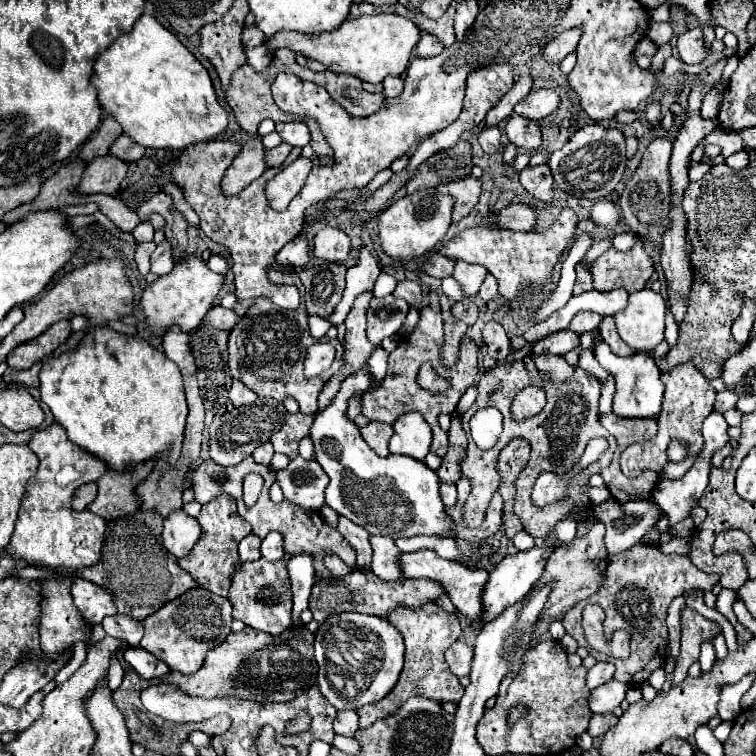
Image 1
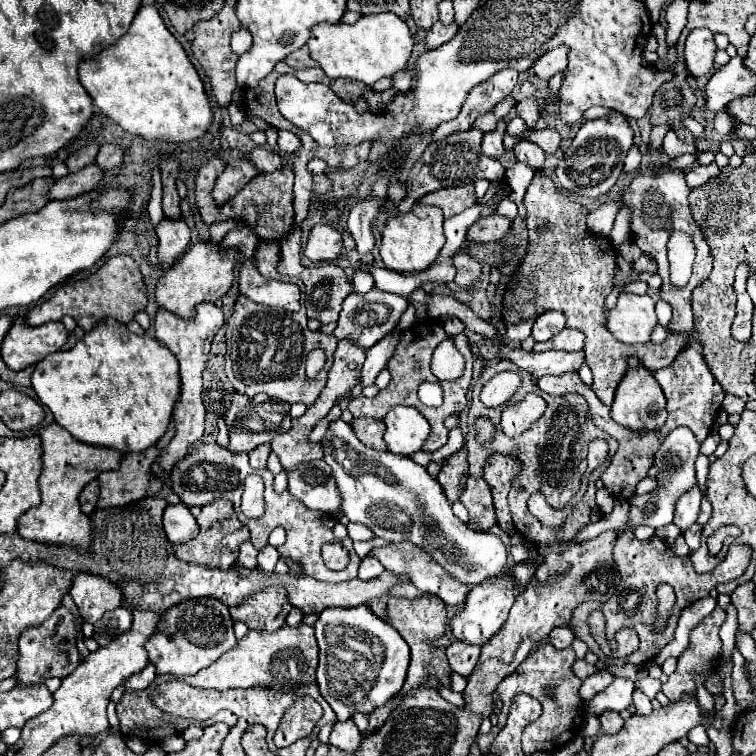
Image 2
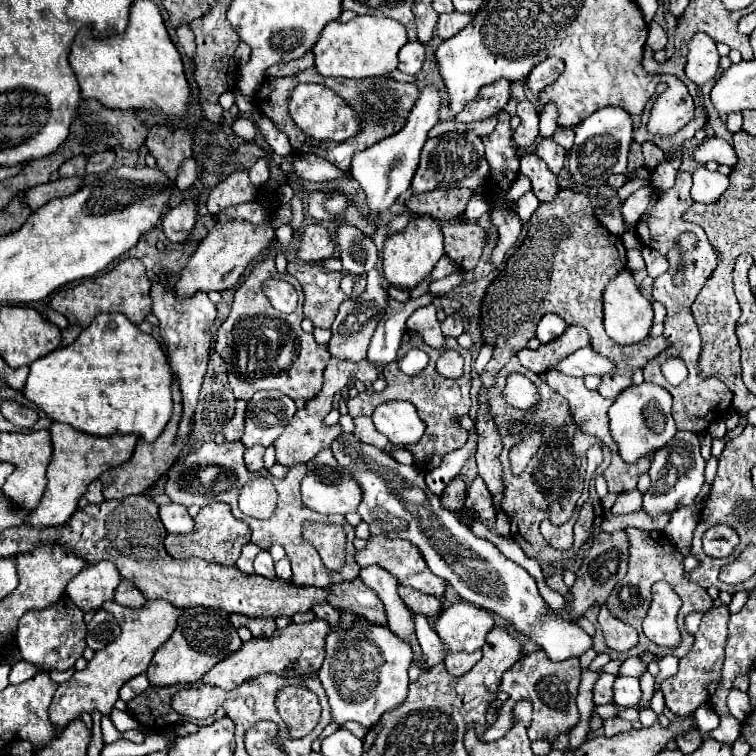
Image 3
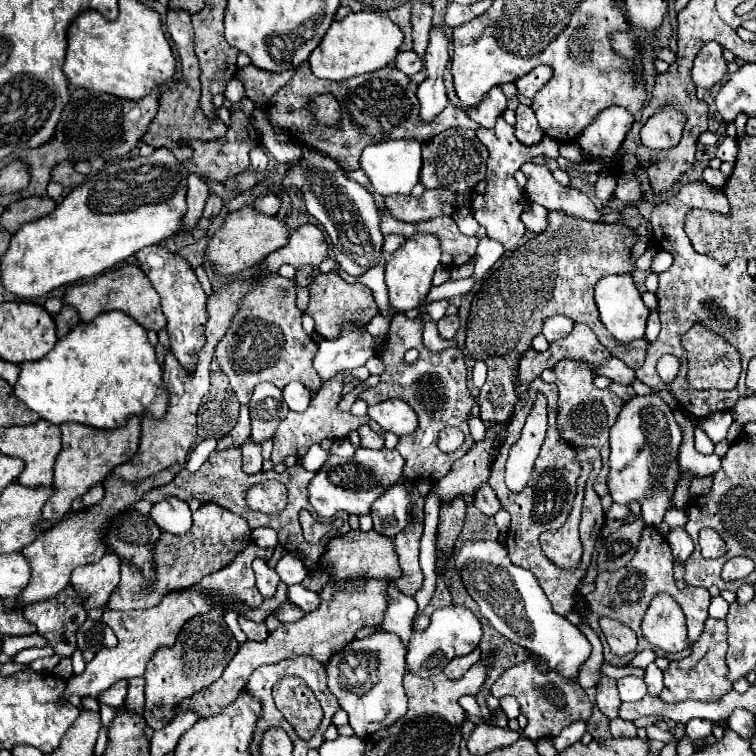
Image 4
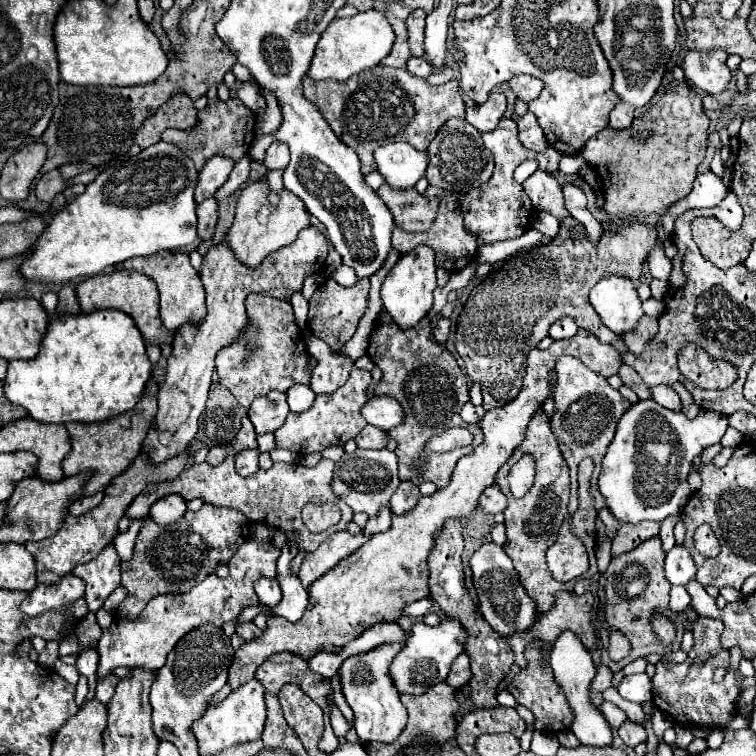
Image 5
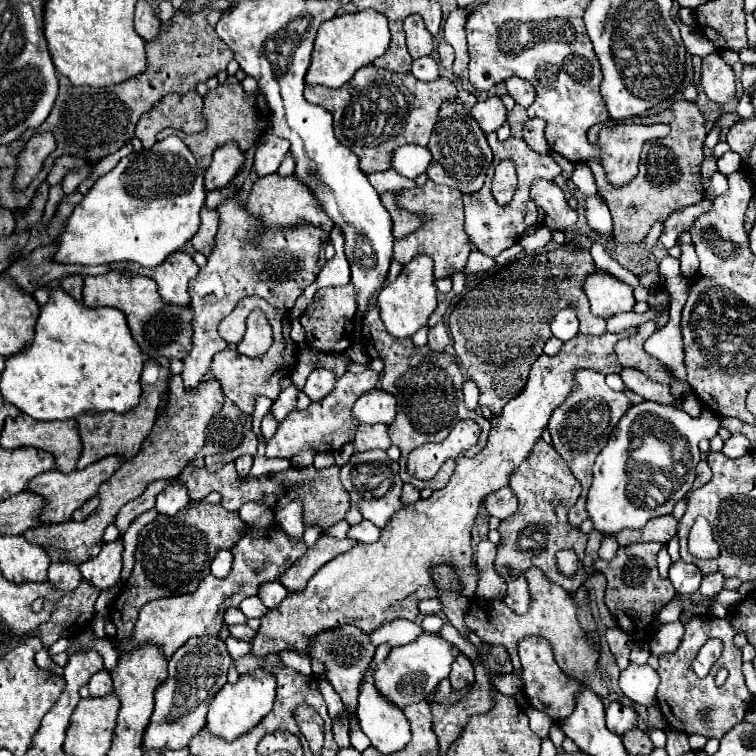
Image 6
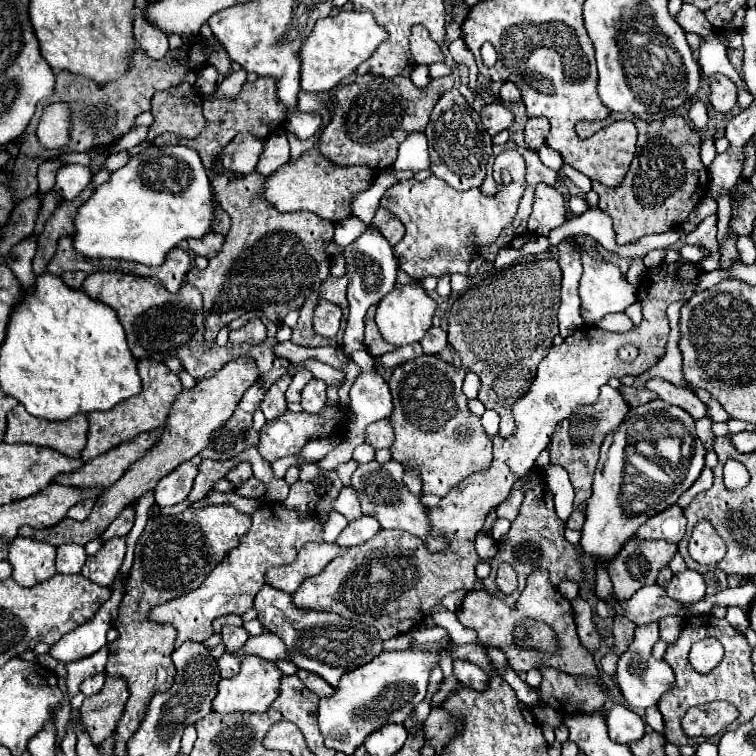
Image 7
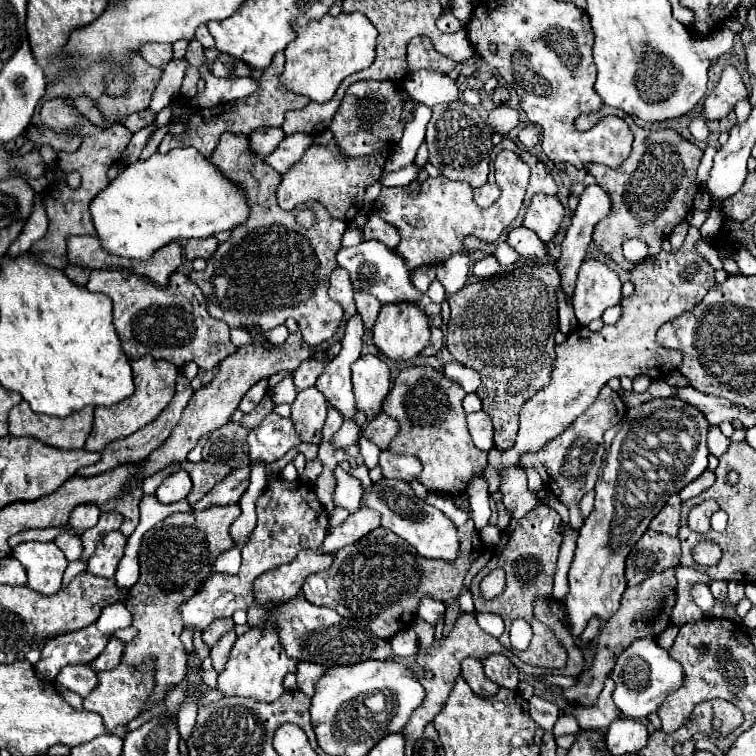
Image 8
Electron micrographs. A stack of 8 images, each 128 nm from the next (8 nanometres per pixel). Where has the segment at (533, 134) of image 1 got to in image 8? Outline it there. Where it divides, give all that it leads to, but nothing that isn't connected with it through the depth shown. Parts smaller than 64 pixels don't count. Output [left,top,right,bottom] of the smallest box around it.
[524,194,564,242]

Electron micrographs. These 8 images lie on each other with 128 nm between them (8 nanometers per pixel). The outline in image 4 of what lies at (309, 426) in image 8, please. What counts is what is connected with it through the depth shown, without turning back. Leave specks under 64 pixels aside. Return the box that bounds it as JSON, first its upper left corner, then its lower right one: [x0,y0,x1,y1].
[314,324,376,380]

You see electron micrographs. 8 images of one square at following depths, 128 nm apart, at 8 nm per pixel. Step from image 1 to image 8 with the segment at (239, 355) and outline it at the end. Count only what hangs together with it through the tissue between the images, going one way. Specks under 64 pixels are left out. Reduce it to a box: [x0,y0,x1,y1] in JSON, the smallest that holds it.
[86,270,236,370]

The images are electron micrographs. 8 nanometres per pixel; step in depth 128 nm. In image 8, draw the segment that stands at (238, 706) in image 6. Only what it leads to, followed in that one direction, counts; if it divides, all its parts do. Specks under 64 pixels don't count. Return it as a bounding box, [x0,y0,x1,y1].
[218,628,296,704]

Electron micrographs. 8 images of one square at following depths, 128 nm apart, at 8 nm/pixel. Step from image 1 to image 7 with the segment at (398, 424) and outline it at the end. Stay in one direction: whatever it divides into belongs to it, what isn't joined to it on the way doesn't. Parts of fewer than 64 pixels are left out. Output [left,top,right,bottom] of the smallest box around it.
[344,348,394,450]

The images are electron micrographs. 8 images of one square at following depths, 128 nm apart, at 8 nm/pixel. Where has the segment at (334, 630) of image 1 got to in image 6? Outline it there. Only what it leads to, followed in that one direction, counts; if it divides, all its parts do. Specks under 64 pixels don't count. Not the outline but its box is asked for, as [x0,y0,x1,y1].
[240,500,410,754]

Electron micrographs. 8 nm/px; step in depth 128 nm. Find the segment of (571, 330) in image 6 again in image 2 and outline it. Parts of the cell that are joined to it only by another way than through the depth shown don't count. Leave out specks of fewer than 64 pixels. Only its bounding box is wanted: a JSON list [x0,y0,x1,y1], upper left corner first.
[532,310,566,342]

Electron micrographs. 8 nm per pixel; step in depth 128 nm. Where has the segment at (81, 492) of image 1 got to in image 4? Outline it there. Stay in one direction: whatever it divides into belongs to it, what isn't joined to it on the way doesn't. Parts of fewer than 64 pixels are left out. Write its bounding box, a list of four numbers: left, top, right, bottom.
[82,484,104,508]

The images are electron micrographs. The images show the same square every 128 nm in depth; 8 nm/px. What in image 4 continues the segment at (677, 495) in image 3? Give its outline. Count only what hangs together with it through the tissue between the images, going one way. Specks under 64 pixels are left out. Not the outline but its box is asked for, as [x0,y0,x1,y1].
[674,410,720,478]

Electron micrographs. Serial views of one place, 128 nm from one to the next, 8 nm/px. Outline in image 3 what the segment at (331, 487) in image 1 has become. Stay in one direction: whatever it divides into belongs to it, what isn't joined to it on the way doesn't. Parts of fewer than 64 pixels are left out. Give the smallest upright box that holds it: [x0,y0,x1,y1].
[330,294,592,662]

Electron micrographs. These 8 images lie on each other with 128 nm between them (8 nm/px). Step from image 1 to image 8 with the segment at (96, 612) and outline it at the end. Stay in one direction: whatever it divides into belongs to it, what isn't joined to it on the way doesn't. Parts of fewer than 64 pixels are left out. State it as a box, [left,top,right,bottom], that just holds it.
[88,532,126,578]

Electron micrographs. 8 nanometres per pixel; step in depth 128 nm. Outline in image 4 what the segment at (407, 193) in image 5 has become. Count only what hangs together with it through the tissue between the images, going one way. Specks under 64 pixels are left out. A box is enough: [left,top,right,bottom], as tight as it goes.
[386,190,458,222]

